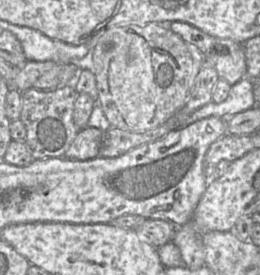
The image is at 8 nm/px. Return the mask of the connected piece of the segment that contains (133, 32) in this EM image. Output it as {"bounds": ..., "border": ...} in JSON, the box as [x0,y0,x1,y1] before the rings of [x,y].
{"bounds":[87,24,204,133],"border":[[[121,24],[104,30],[92,44],[87,63],[95,75],[96,104],[111,127],[131,133],[145,133],[163,124],[189,98],[204,56],[193,44],[183,40],[167,24]]]}

